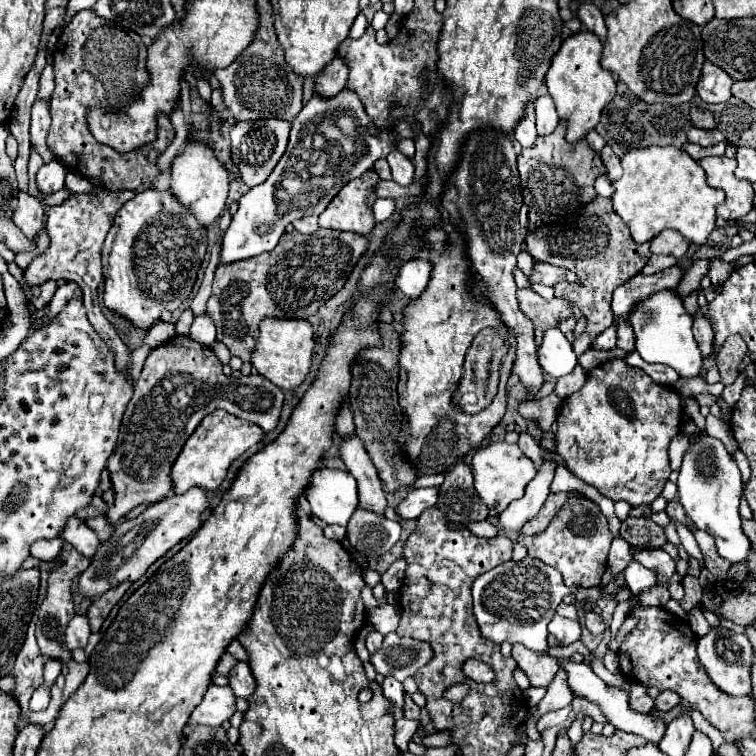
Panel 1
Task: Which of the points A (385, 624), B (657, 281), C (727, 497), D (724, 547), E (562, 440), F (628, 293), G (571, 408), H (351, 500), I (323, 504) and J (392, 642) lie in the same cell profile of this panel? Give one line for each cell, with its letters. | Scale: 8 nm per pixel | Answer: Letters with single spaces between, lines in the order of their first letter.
A
B F
C D
E G
H I
J

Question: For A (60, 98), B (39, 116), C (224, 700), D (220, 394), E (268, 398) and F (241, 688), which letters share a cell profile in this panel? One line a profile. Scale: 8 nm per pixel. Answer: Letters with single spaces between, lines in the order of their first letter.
A
B
C
D E
F

